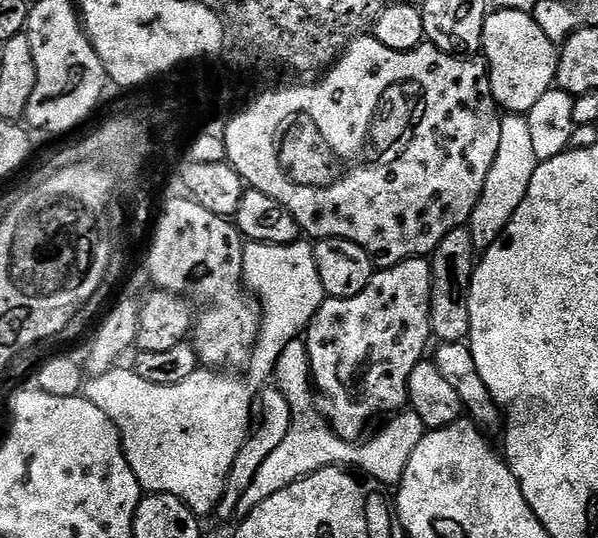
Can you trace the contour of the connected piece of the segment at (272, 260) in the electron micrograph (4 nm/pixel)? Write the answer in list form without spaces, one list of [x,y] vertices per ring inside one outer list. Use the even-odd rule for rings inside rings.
[[[245,242],[244,285],[258,300],[262,312],[260,336],[256,339],[256,346],[252,348],[252,357],[246,368],[248,383],[236,376],[239,374],[225,373],[220,369],[198,369],[178,385],[154,385],[154,381],[138,377],[132,369],[113,369],[87,380],[86,397],[91,403],[98,405],[98,409],[102,409],[102,413],[106,413],[120,430],[124,456],[134,477],[138,477],[141,492],[178,497],[198,517],[208,514],[211,516],[215,512],[224,496],[234,457],[238,457],[242,445],[246,445],[248,433],[254,426],[254,400],[258,389],[273,378],[282,349],[286,349],[290,341],[301,338],[307,332],[308,322],[324,304],[326,296],[322,277],[318,277],[316,248],[311,242],[308,243]]]

